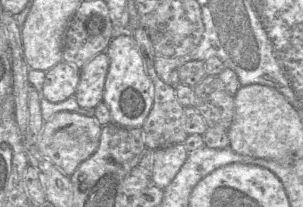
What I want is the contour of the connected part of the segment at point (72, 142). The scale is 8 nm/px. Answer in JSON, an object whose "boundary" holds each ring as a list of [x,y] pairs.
{"boundary":[[[68,111],[56,112],[44,122],[36,147],[44,157],[49,159],[64,174],[70,176],[97,149],[101,129],[102,126],[94,116]]]}

